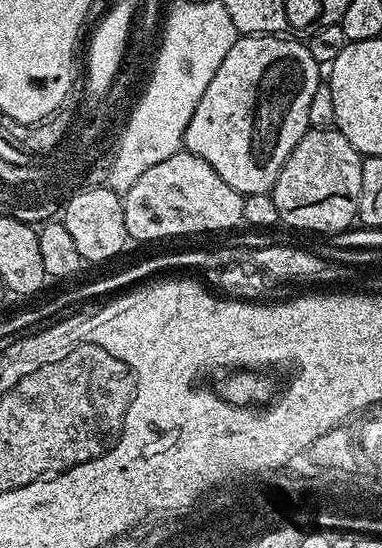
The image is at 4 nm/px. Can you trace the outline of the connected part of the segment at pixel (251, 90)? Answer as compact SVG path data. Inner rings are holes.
M276 34L238 37L237 42L231 44L231 52L223 56L215 80L207 84L207 92L203 92L203 100L199 100L199 108L195 108L195 116L191 116L185 129L184 149L207 160L242 196L270 193L287 156L291 156L295 144L299 144L305 131L310 129L307 112L315 92L323 84L323 66L311 56L304 41L296 42L289 37Z

